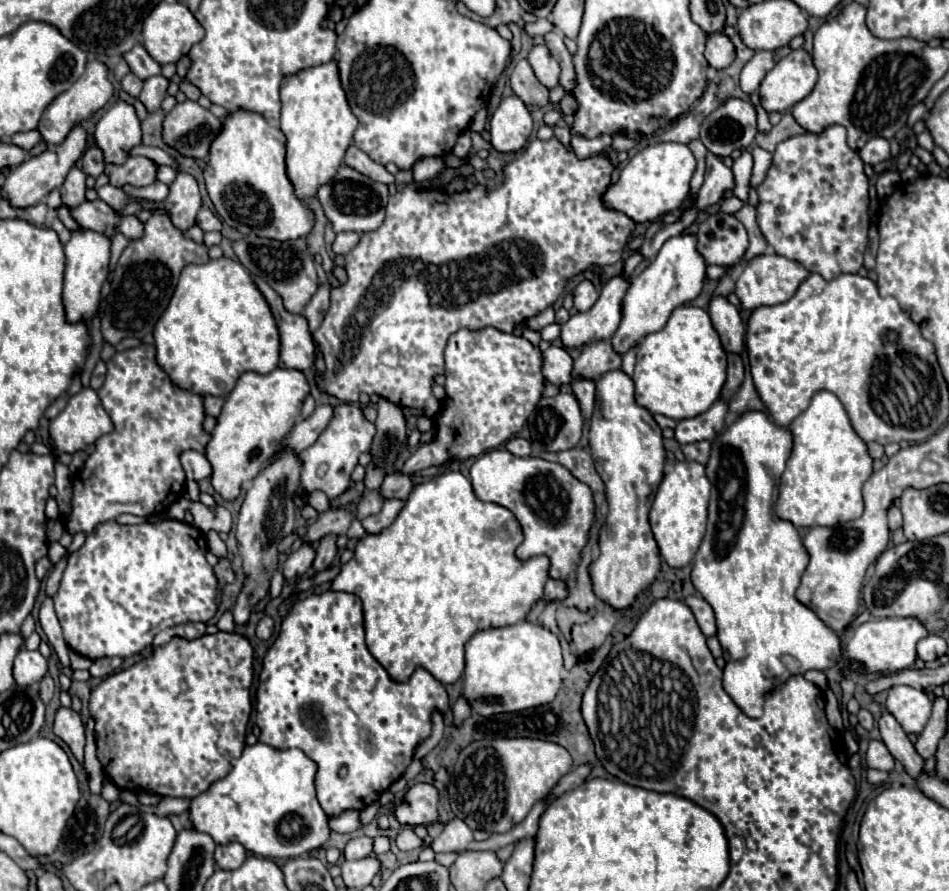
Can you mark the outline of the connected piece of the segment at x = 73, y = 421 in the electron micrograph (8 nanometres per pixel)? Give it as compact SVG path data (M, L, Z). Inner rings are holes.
M83 388L79 394L71 396L67 406L63 408L63 412L57 418L53 418L49 424L49 434L51 434L57 450L69 452L69 454L85 450L89 444L93 444L103 434L109 434L111 430L113 430L113 422L111 422L109 414L103 410L101 400L93 388Z

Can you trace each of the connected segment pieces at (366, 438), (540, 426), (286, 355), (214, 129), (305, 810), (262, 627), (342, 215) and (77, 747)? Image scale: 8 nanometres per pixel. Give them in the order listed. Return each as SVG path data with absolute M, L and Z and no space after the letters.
M337 404L333 408L333 416L331 416L327 428L319 434L317 442L313 446L309 446L307 450L299 452L301 490L305 494L321 490L327 494L329 500L335 500L337 496L341 496L351 484L351 472L359 464L357 462L359 454L363 454L371 448L373 436L375 436L375 426L363 416L359 406Z
M559 392L553 398L543 398L537 404L535 412L529 416L527 426L531 432L531 442L539 450L561 452L567 448L575 448L581 438L581 428L583 428L583 416L581 416L581 408L579 408L577 398L571 392Z
M255 278L259 290L267 298L273 316L281 332L281 362L283 368L303 368L307 370L315 362L315 342L309 330L309 322L303 314L291 314L283 308L283 298L263 280Z
M185 100L185 102L179 102L165 118L163 122L163 138L169 146L177 148L181 154L185 156L193 156L193 158L207 158L209 156L209 146L211 142L215 140L215 136L221 132L221 126L223 122L213 116L207 108L199 106L197 102L193 100Z
M261 742L245 746L243 754L231 760L231 772L191 802L193 826L211 834L217 844L239 842L255 856L305 856L321 848L331 834L329 816L317 802L315 774L317 764L299 748L277 750Z
M263 616L257 624L257 638L269 640L273 636L273 620L269 616Z
M341 164L337 174L327 184L319 186L317 196L335 232L371 232L371 230L377 230L385 220L389 188L387 184L375 182L369 176L349 168L347 164Z
M59 708L55 716L53 732L67 742L75 758L83 764L83 748L85 748L85 726L81 722L81 716L71 708Z

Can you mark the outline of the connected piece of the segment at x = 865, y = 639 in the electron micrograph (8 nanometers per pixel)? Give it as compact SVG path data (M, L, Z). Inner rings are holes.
M883 618L869 620L855 628L853 638L847 644L847 656L865 666L867 672L899 672L911 668L917 658L917 642L929 636L929 630L917 618Z

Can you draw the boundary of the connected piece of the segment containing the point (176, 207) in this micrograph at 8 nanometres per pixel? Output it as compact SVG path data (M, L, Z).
M179 172L175 182L169 188L169 196L165 202L155 204L155 202L145 202L143 208L169 208L171 210L171 222L179 228L179 230L189 230L191 226L195 226L195 216L201 208L203 200L201 200L201 192L197 186L197 180L187 174L187 172Z

